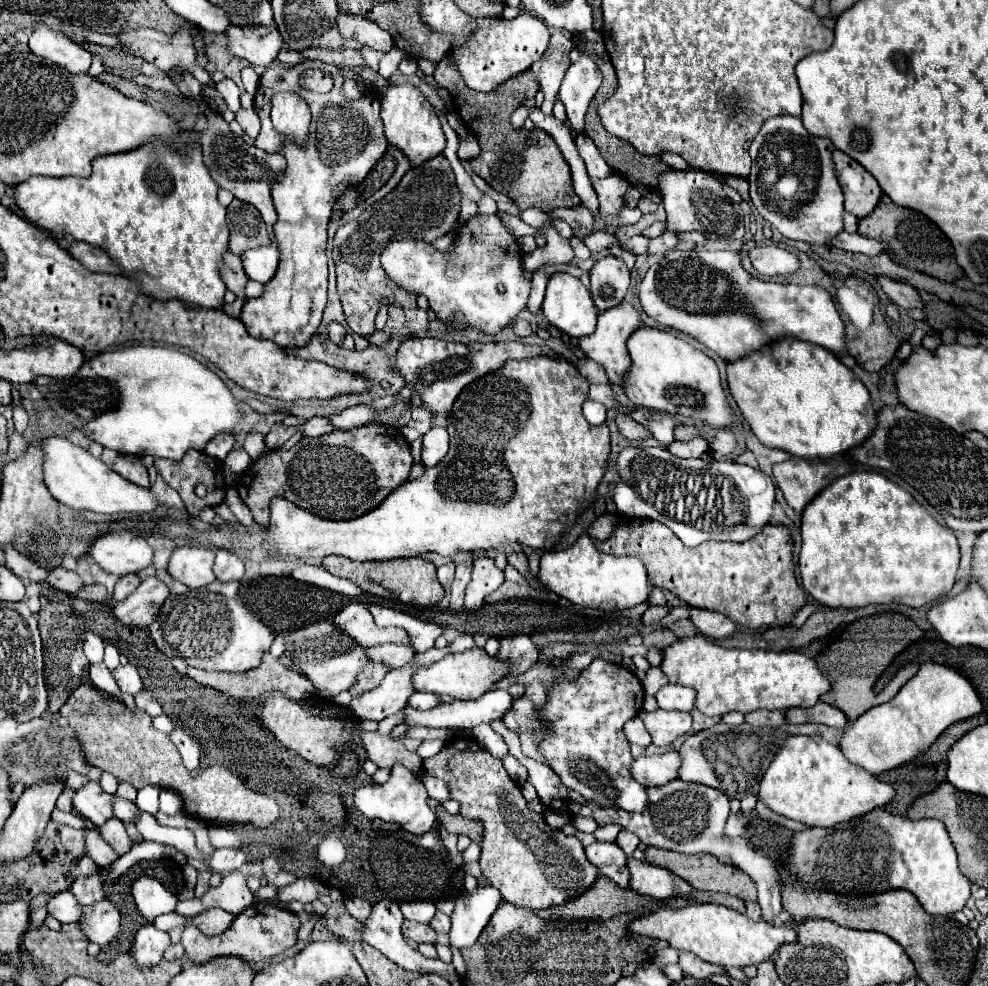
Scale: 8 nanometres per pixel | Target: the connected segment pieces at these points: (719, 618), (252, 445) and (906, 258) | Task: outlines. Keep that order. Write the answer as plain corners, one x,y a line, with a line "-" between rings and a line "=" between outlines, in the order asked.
690,608
690,620
704,636
710,636
714,640
726,640
738,632
738,624
720,612
=
250,432
246,436
246,442
244,442
244,450
248,452
248,456
252,460
260,458
264,452
266,452
266,444
264,444
264,436
258,434
258,432
=
882,196
876,210
870,216
860,220
858,234
882,242
886,246
886,254
890,254
900,266
906,266
910,270
934,276
950,284
964,276
964,270
956,264
954,248
950,240
938,230
938,226
920,212
896,206
888,196

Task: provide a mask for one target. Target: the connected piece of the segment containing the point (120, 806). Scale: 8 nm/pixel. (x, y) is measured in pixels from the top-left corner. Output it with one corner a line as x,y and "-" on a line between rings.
114,794
112,798
114,798
114,804
112,804
114,806
114,816
122,822
136,822
136,812
138,812
136,804
126,800
126,798
120,798
118,794

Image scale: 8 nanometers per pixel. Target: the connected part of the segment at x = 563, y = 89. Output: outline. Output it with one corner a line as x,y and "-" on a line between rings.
602,40
592,42
592,50
580,50
580,58
570,64
566,76
562,80
558,98
566,108
568,124
578,134
584,130
584,114
588,110
590,100
602,84
602,74
592,58
592,54
602,54

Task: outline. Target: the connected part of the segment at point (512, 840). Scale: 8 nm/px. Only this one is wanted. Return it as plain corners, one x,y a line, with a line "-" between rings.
454,738
444,746
440,754
424,760
424,770
428,774
436,774
436,778
448,784
450,796
460,802
462,816
480,820
484,824
480,868
490,878
492,886
502,892
504,902
530,910
546,910
552,906
562,906
570,898
584,894
598,880
600,872
596,872
596,868
588,862
582,842
576,836
566,836
562,830
548,828
544,816
528,808
520,786
508,776
502,762
482,750
472,738

